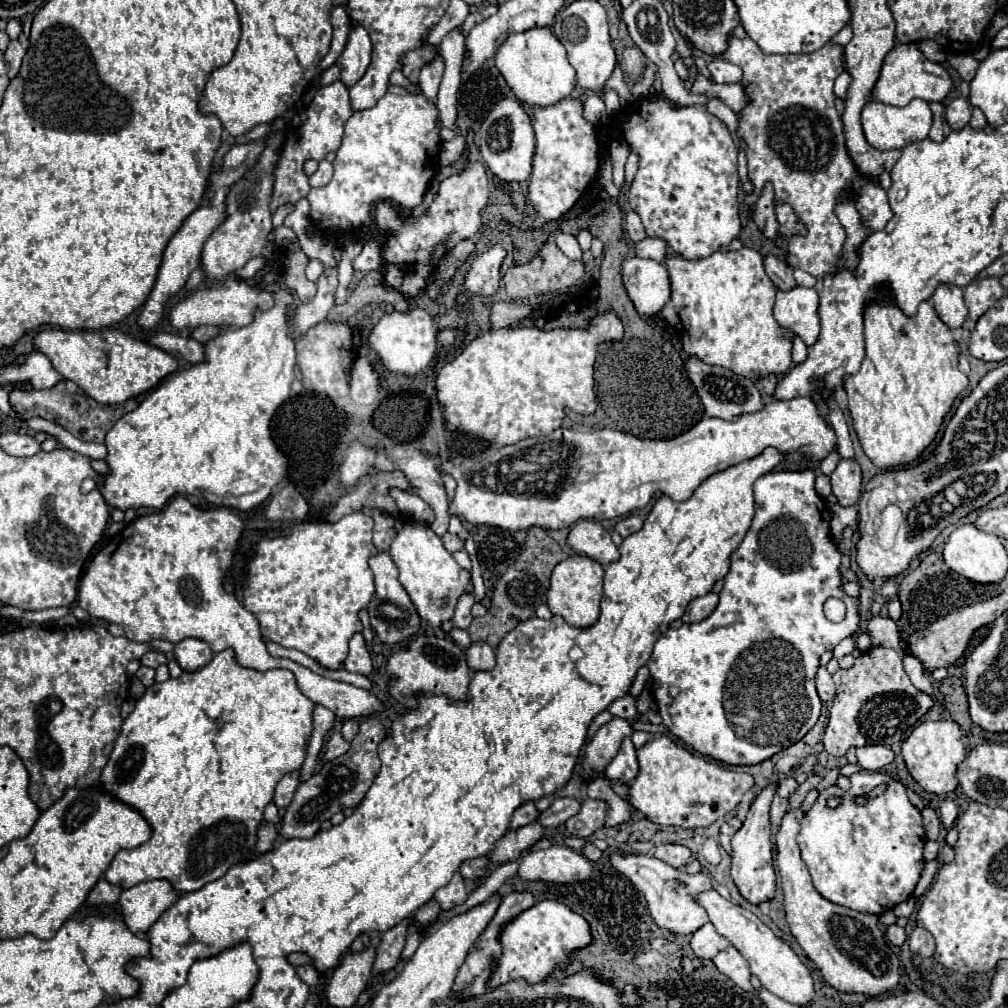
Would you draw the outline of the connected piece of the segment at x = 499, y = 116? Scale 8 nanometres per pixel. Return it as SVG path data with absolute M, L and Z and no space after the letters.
M503 98L497 106L489 112L489 116L481 124L481 156L489 170L505 180L505 182L525 182L531 176L531 158L535 150L535 136L531 118L527 116L525 108L511 100Z

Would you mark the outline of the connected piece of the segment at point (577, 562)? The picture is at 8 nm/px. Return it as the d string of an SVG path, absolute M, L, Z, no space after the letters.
M573 554L559 562L551 572L551 586L547 592L547 606L553 614L565 618L567 624L585 628L597 622L599 602L603 598L603 566L587 556Z

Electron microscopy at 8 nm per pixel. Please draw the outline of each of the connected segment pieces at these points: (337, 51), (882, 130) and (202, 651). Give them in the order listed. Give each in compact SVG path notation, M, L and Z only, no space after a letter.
M335 6L333 8L333 12L331 12L331 24L333 24L331 50L329 50L329 54L319 64L321 72L325 72L329 66L333 66L337 62L337 58L341 56L343 48L345 48L345 42L347 42L349 30L351 30L351 20L349 20L349 16L347 16L347 12L345 12L343 6Z
M911 100L907 106L897 108L883 102L867 102L861 112L861 124L867 142L877 150L901 150L911 142L925 140L933 122L933 112L925 100Z
M185 638L179 644L175 644L175 660L185 672L193 672L205 666L211 658L213 658L213 652L209 644L199 638Z

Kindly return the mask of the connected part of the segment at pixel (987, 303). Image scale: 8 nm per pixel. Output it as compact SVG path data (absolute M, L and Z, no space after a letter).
M975 278L963 288L963 292L971 320L977 320L981 314L985 314L985 310L989 310L1005 294L999 278Z

